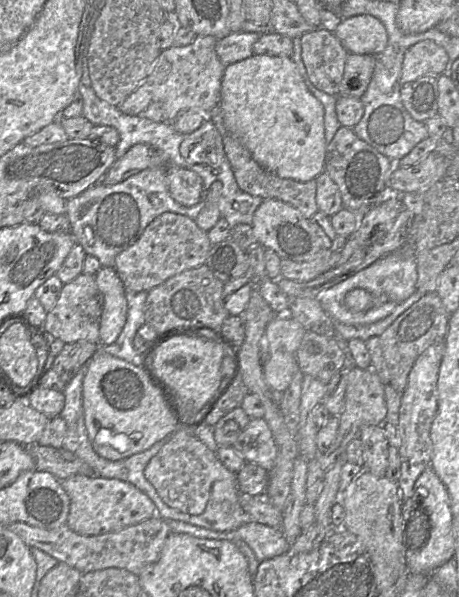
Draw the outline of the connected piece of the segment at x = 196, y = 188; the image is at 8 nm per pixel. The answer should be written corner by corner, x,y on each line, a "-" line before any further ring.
177,166
168,167
166,177
169,193
176,202
186,207
200,202
203,182
194,171

